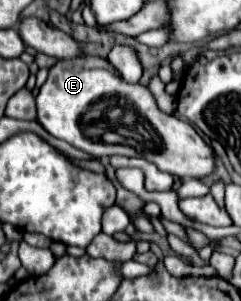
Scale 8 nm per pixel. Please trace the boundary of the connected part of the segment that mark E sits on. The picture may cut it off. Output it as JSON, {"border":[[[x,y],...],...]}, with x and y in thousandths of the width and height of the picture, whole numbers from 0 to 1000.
{"border":[[[340,179],[307,206],[232,206],[149,319],[149,359],[191,439],[373,518],[581,518],[739,591],[830,591],[888,571],[880,498],[797,412],[680,379],[606,286],[506,272],[506,252],[423,186]]]}

